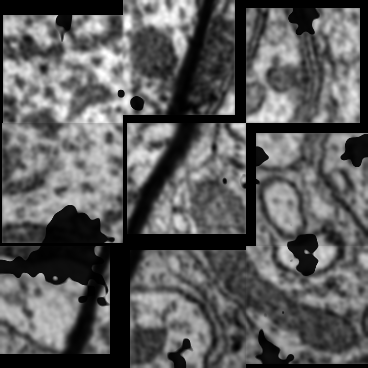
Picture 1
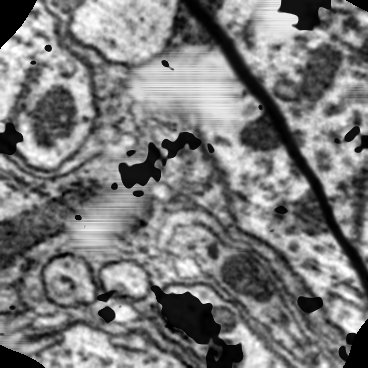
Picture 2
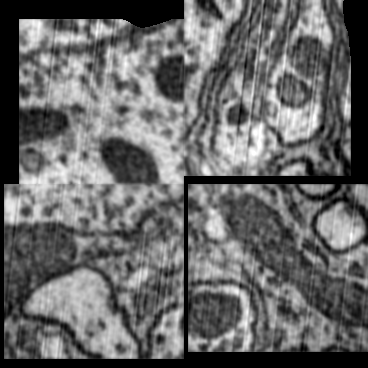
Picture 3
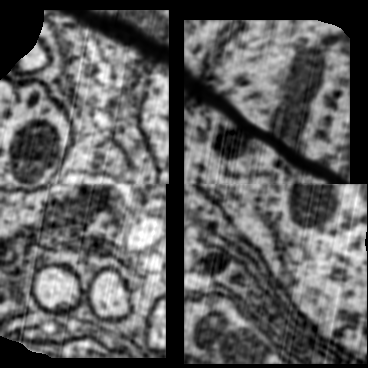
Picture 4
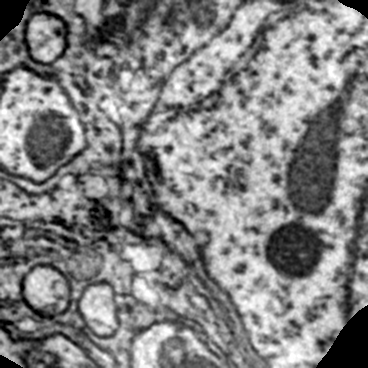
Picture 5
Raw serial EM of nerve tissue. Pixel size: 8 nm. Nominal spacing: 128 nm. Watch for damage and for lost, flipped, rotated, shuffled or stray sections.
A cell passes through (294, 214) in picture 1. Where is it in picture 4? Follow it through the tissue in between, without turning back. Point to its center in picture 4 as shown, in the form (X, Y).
(107, 296)

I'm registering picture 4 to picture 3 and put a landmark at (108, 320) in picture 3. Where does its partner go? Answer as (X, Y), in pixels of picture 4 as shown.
(81, 39)

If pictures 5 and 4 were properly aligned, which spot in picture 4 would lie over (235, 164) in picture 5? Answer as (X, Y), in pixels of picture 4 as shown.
(220, 158)

